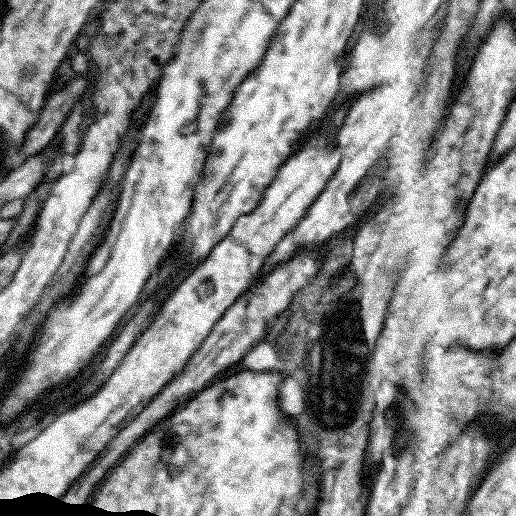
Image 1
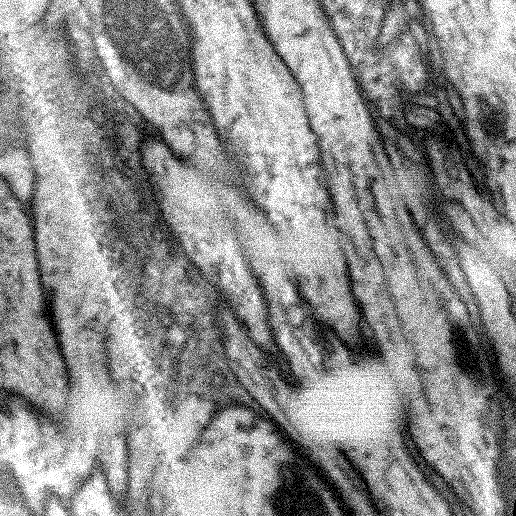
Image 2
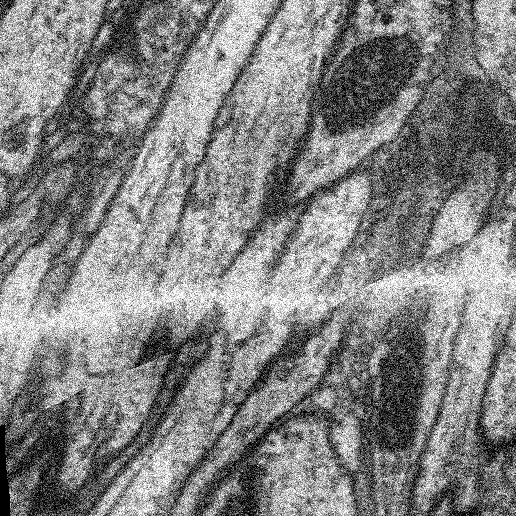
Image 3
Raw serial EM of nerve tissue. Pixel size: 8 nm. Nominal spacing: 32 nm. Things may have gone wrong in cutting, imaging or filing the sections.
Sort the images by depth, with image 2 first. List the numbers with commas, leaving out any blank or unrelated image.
2, 3, 1

